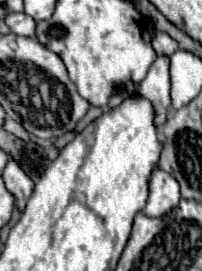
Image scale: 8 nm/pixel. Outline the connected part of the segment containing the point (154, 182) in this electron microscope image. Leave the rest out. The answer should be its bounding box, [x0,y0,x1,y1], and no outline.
[143,168,181,218]

